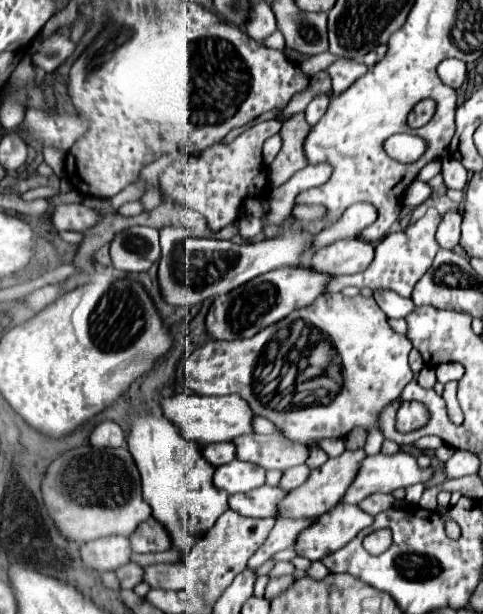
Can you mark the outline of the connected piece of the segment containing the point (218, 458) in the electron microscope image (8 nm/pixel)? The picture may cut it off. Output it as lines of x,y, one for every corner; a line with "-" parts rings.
208,443
208,445
200,447
202,457
214,467
220,467
220,465
232,461
234,459
234,451
236,449
234,449
232,443

